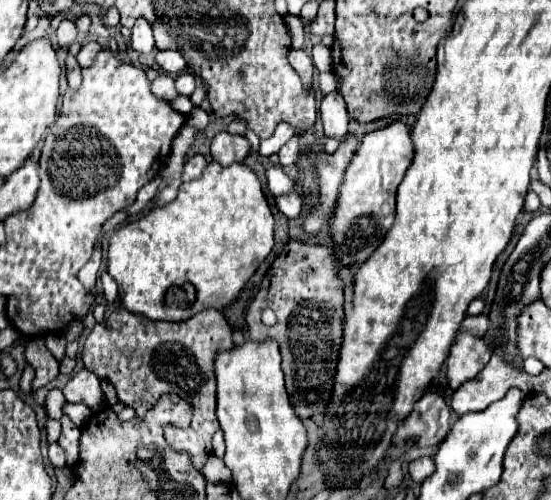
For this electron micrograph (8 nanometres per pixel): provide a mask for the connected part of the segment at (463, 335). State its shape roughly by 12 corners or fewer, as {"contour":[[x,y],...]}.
{"contour":[[461,329],[445,363],[449,389],[473,379],[491,351]]}

